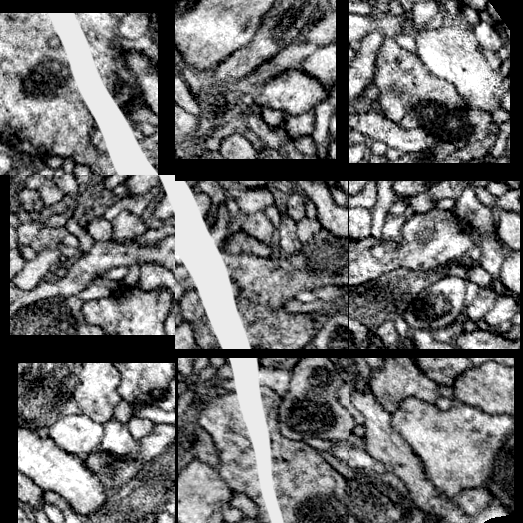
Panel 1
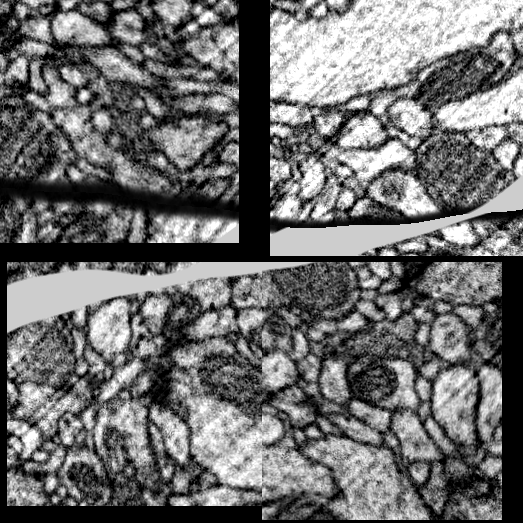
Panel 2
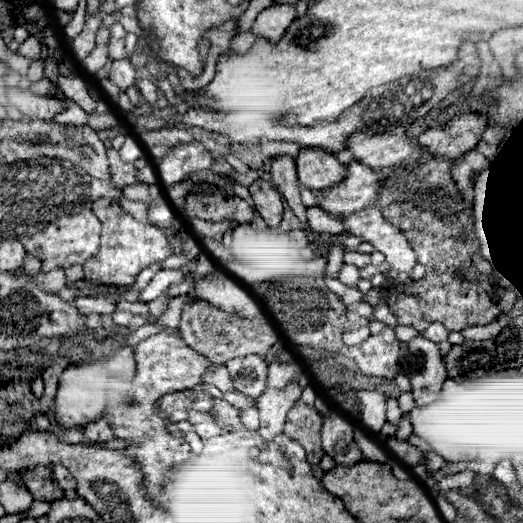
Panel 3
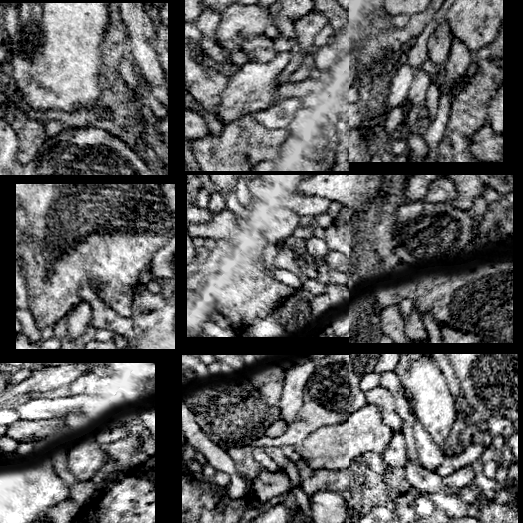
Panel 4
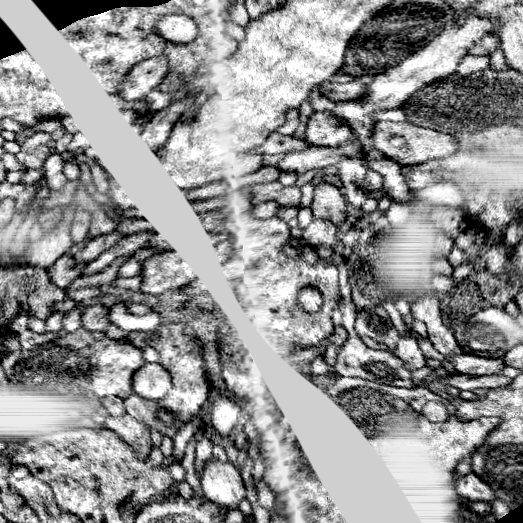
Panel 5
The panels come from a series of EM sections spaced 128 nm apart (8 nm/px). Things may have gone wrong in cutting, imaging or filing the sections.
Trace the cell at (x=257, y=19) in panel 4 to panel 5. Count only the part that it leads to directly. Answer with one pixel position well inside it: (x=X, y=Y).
(x=320, y=157)

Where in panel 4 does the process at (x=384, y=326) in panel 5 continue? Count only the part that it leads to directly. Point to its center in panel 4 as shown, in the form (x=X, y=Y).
(x=434, y=233)

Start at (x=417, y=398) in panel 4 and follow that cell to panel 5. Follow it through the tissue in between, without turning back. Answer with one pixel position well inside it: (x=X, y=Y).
(x=223, y=485)

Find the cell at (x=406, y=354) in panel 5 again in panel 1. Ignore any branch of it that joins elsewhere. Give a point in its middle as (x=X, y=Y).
(x=385, y=444)

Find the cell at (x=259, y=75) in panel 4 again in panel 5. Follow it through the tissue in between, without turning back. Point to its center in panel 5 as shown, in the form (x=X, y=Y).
(x=327, y=129)

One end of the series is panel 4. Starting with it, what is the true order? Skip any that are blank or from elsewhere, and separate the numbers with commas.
4, 1, 3, 2, 5

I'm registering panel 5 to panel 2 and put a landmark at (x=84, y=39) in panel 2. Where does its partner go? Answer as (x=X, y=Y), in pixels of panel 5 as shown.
(x=67, y=251)

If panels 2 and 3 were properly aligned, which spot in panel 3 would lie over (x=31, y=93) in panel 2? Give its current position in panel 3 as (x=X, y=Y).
(x=59, y=146)

